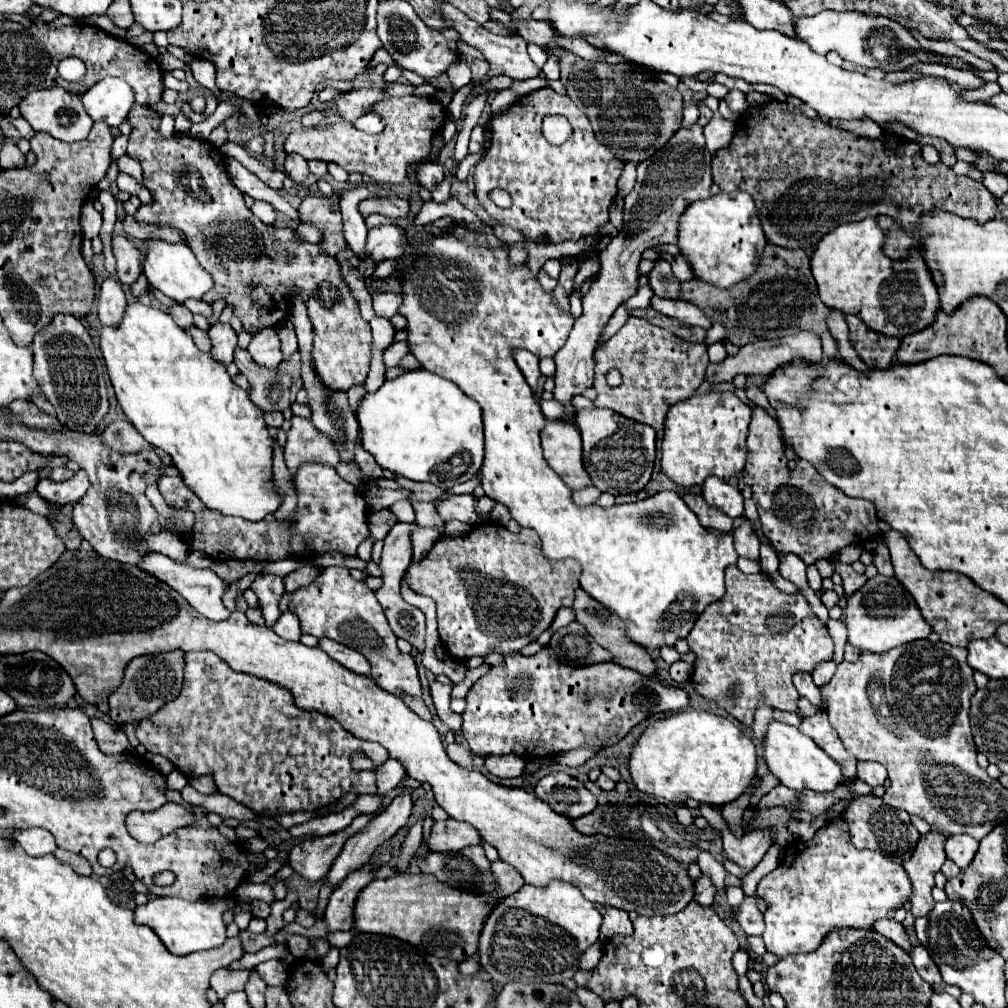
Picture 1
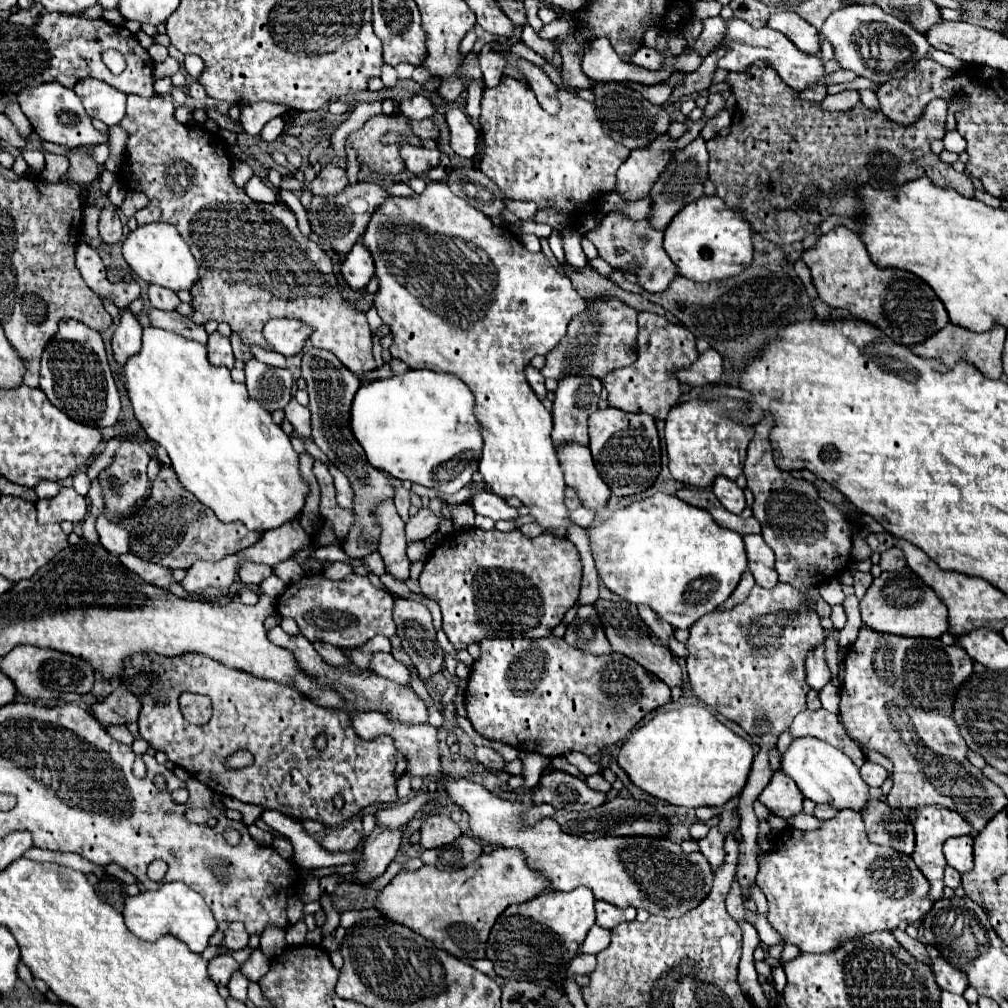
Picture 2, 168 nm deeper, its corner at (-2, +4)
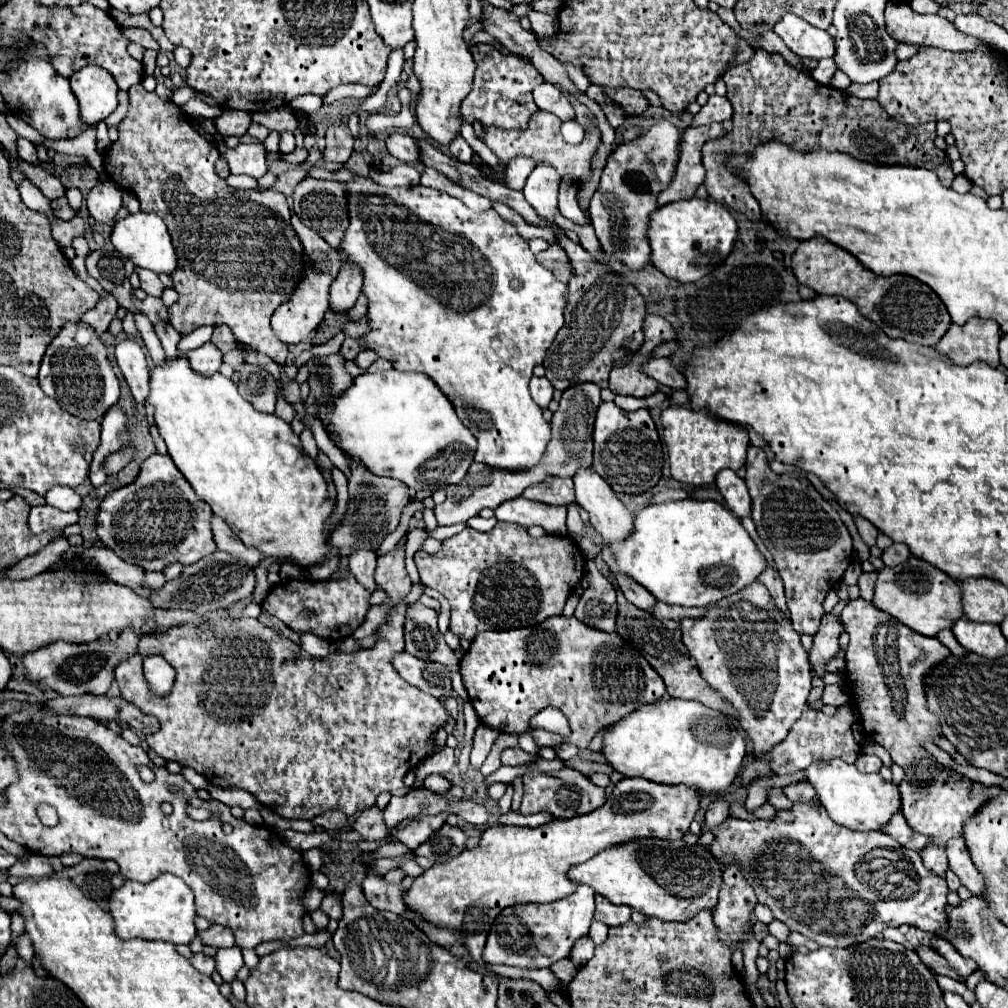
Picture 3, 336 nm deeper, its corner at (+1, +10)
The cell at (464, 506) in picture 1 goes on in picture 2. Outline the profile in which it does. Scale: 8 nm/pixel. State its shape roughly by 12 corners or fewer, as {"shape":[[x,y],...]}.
{"shape":[[479,491],[471,499],[477,515],[493,521],[515,519],[517,509],[489,491]]}

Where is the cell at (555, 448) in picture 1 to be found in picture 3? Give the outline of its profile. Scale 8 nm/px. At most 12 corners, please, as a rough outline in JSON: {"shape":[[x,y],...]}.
{"shape":[[594,469],[576,473],[576,501],[604,545],[632,533],[632,513]]}

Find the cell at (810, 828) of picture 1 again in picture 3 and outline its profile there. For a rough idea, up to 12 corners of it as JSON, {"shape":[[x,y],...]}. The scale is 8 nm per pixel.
{"shape":[[774,789],[768,803],[774,809],[790,809],[792,801],[780,791]]}

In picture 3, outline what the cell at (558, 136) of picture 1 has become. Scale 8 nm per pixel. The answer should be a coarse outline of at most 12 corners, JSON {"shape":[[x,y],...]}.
{"shape":[[550,83],[534,89],[538,109],[576,117],[568,97]]}

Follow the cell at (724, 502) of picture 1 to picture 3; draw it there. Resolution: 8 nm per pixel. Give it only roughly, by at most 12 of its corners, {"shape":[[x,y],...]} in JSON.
{"shape":[[732,469],[716,477],[728,509],[738,517],[750,515],[746,481]]}

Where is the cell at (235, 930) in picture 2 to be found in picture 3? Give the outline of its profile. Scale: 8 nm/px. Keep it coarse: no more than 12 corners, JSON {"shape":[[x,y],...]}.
{"shape":[[222,925],[198,931],[202,945],[232,947],[232,931]]}

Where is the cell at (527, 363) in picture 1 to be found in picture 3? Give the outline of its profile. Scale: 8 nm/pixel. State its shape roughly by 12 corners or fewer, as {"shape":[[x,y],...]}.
{"shape":[[532,377],[530,393],[542,409],[552,401],[554,387],[546,377]]}

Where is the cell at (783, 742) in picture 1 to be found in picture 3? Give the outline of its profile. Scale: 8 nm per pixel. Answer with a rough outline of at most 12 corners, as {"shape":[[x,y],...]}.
{"shape":[[840,759],[806,769],[830,819],[880,831],[898,785]]}

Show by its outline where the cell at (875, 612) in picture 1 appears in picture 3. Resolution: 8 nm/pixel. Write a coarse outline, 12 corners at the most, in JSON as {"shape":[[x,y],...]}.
{"shape":[[918,557],[872,603],[926,637],[964,615],[960,583]]}

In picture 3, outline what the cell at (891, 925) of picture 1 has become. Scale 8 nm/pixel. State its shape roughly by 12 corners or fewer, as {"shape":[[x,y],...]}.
{"shape":[[916,949],[936,975],[964,983],[964,979],[934,949]]}

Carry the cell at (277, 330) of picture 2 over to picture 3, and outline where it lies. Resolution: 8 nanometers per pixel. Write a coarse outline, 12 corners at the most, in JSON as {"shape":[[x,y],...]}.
{"shape":[[296,215],[306,269],[272,315],[284,343],[302,343],[328,311],[342,257]]}

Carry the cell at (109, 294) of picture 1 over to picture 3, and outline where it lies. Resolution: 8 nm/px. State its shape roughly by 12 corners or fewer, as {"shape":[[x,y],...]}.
{"shape":[[134,339],[116,345],[116,363],[134,401],[150,393],[150,367]]}

